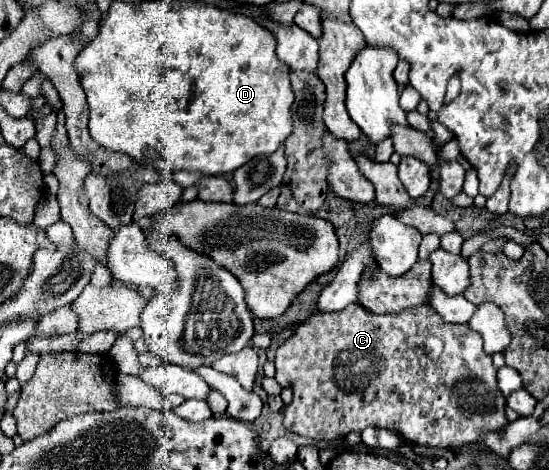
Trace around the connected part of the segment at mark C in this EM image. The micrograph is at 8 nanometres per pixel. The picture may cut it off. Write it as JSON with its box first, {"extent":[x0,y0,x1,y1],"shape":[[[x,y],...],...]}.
{"extent":[274,304,506,448],"shape":[[[358,304],[346,306],[340,312],[312,314],[306,322],[298,324],[298,328],[294,330],[294,334],[288,340],[284,340],[278,346],[274,362],[276,362],[276,380],[282,386],[290,386],[294,392],[292,402],[284,410],[284,428],[288,428],[290,432],[296,432],[300,436],[306,436],[306,438],[326,440],[326,442],[340,440],[342,436],[346,436],[352,430],[362,432],[368,426],[376,426],[376,428],[386,428],[386,430],[396,430],[402,436],[406,436],[418,444],[448,448],[448,446],[456,446],[456,444],[474,444],[480,440],[482,432],[498,430],[506,424],[504,396],[500,394],[500,390],[496,386],[496,368],[492,366],[492,358],[488,354],[484,354],[484,350],[482,350],[482,338],[474,330],[470,330],[466,324],[444,322],[444,318],[440,314],[436,314],[436,310],[432,310],[428,304],[406,308],[398,314],[372,314],[368,308],[362,308]]]}

